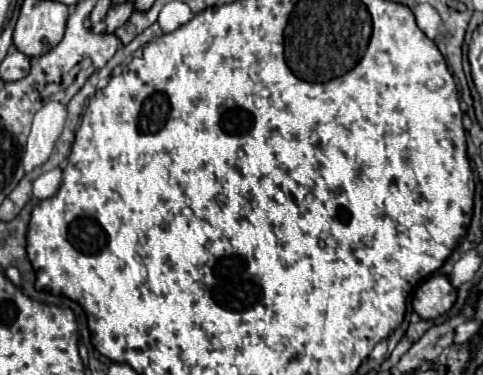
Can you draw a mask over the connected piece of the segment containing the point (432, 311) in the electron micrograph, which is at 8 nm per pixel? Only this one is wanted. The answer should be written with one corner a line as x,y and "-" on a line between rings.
444,274
430,276
414,294
412,306
424,320
444,316
456,302
456,288

